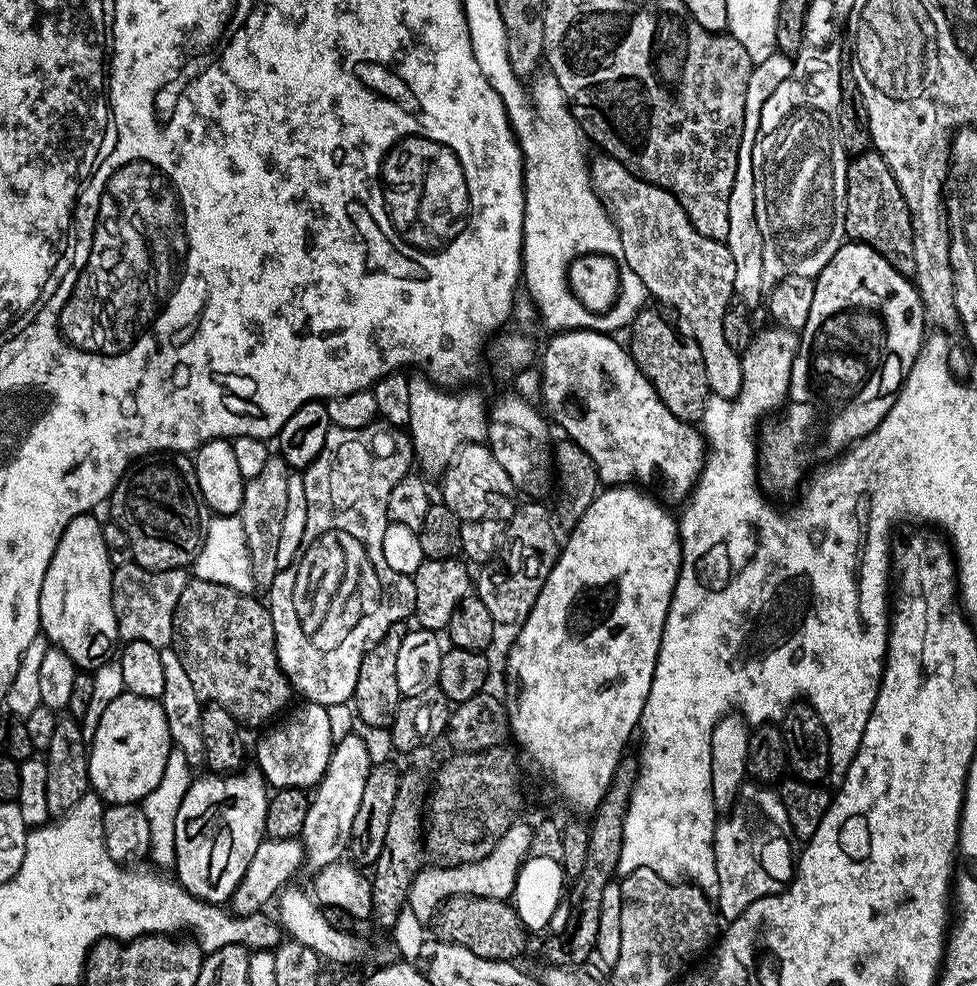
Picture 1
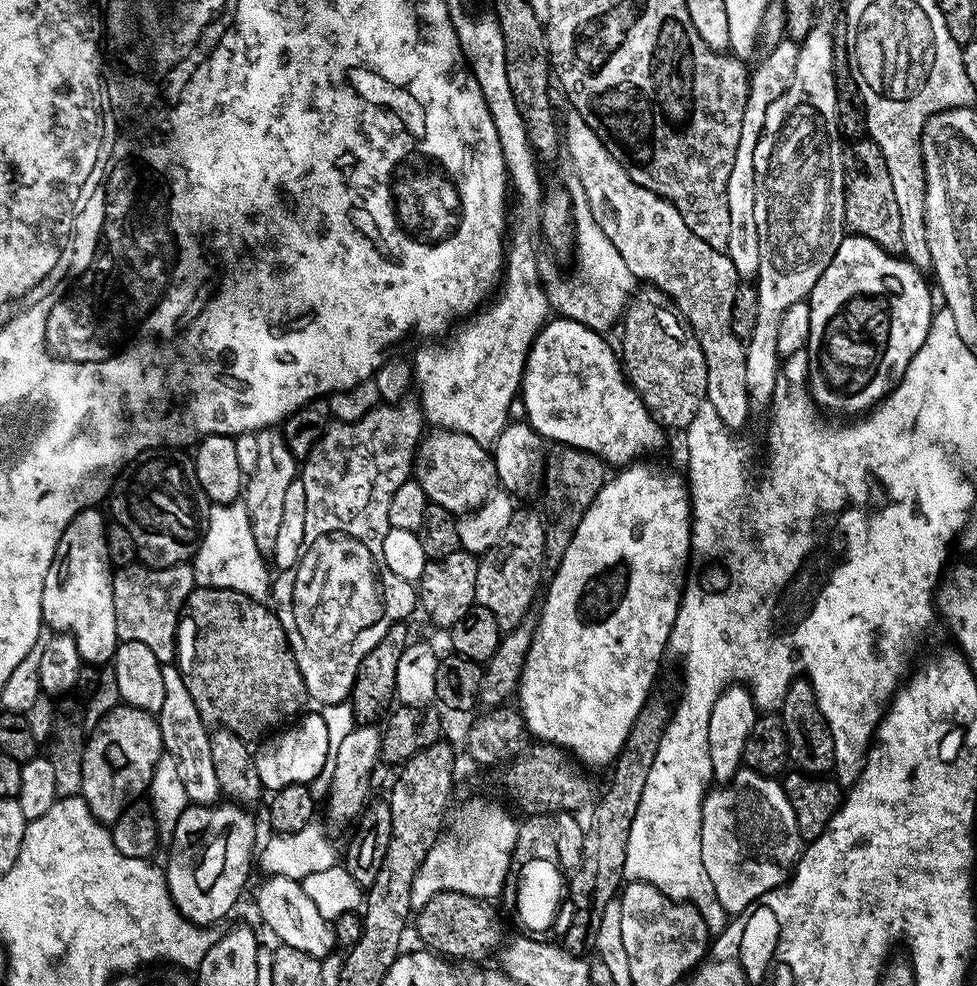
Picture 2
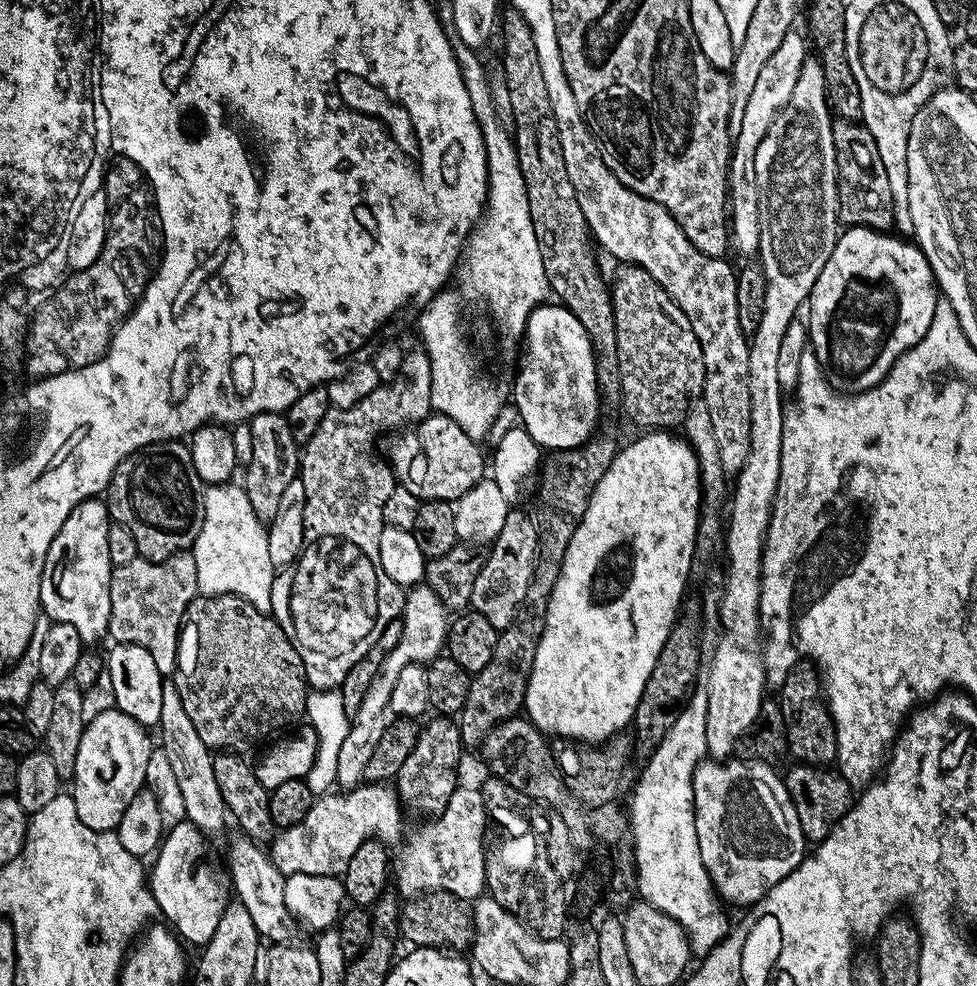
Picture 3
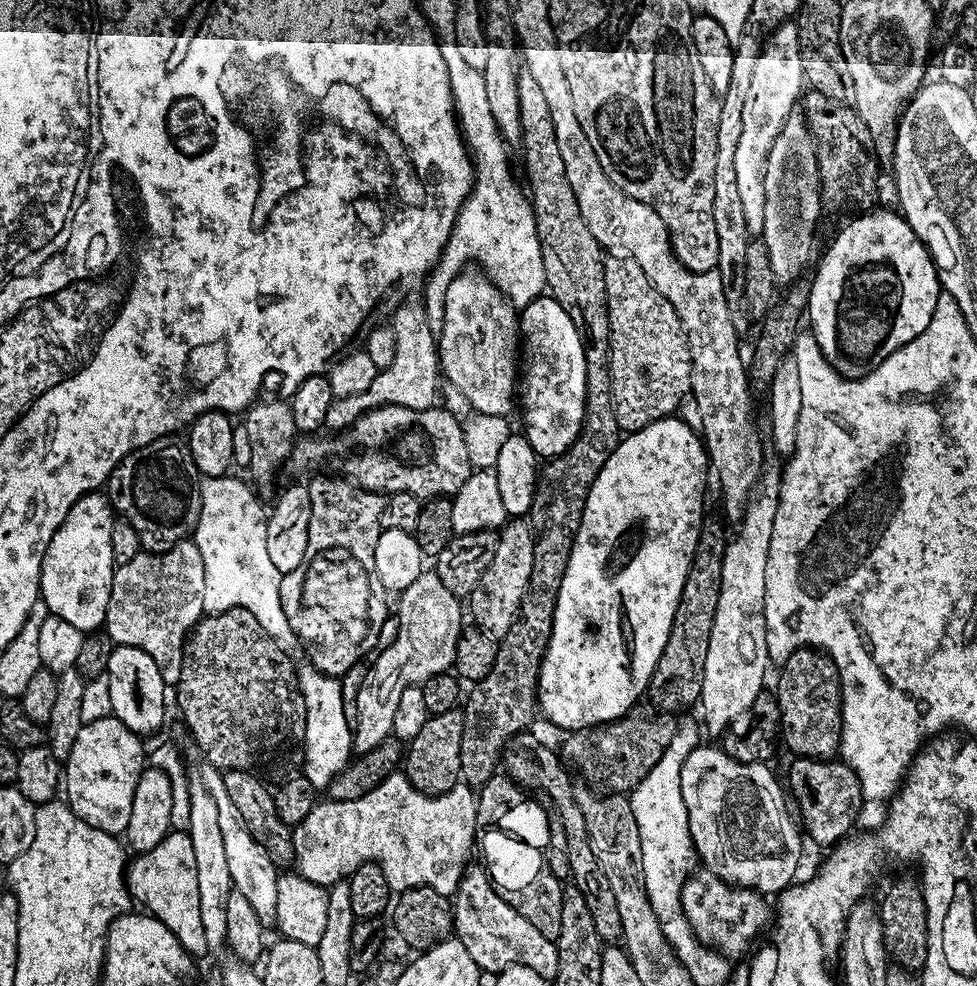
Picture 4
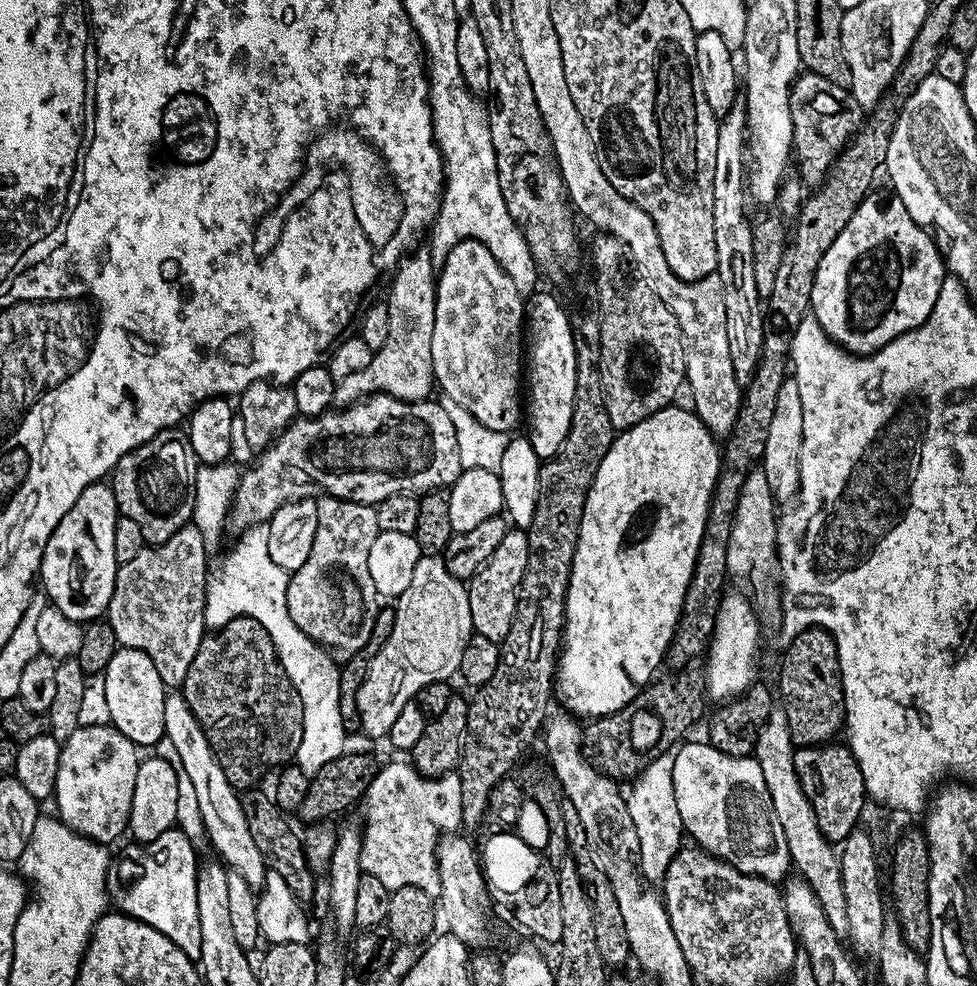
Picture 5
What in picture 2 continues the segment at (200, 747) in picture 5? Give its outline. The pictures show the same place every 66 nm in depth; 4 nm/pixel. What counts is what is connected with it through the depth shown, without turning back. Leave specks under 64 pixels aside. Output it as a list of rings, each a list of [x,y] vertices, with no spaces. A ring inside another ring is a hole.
[[[281,875],[268,876],[264,880],[256,890],[256,906],[263,922],[280,940],[278,942],[319,960],[331,955],[337,947],[336,936],[329,921],[322,918],[314,902],[306,897],[303,885]]]

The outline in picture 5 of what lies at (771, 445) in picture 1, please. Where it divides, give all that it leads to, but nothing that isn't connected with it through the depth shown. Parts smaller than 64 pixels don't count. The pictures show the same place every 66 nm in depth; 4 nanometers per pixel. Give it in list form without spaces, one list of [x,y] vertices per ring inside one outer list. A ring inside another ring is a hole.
[[[873,191],[857,206],[857,212],[850,218],[850,222],[846,223],[846,228],[838,234],[838,238],[834,239],[833,245],[826,250],[825,256],[821,258],[821,264],[818,266],[814,278],[811,315],[816,317],[822,330],[826,330],[826,334],[834,343],[839,344],[845,352],[854,356],[870,356],[894,338],[922,326],[922,322],[928,320],[930,310],[934,310],[934,302],[938,302],[938,294],[946,279],[946,261],[942,255],[942,250],[935,242],[933,233],[927,228],[918,226],[918,222],[914,222],[914,218],[910,218],[910,210],[906,210],[906,206],[902,206],[902,198],[885,192]]]

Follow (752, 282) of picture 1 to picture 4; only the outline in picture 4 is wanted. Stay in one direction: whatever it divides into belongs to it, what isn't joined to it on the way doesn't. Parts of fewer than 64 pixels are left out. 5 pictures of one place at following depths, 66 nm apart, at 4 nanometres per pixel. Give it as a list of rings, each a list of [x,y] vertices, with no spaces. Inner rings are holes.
[[[783,22],[771,29],[769,40],[763,41],[758,62],[751,79],[742,111],[742,134],[739,135],[734,165],[738,178],[739,197],[742,198],[743,213],[749,233],[764,231],[766,214],[766,182],[764,164],[768,161],[768,151],[776,145],[776,139],[788,116],[797,107],[806,88],[804,79],[804,52],[800,46],[795,23]]]

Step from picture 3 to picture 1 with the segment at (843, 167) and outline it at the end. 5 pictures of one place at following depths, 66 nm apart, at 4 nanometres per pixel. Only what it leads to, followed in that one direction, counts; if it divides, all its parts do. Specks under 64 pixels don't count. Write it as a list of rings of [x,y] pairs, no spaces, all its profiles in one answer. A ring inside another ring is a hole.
[[[867,150],[861,156],[852,156],[846,174],[846,218],[844,234],[849,241],[870,246],[890,266],[894,266],[903,276],[915,273],[914,242],[912,241],[911,215],[906,200],[898,188],[890,166],[886,166],[880,153]]]

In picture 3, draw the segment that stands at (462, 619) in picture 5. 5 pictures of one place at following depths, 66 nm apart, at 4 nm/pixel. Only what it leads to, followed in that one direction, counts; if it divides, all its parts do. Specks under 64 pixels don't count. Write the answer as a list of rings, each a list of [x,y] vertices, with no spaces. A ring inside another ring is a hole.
[[[421,582],[407,589],[402,619],[404,625],[398,646],[394,646],[394,650],[380,664],[380,671],[376,673],[374,682],[370,684],[366,698],[362,698],[362,706],[358,708],[358,714],[351,717],[346,742],[342,742],[342,750],[334,753],[336,780],[344,787],[341,789],[351,790],[361,787],[366,774],[366,765],[370,763],[370,757],[374,755],[384,729],[390,723],[388,703],[390,694],[394,694],[394,682],[398,682],[398,674],[402,674],[406,666],[428,662],[441,655],[448,643],[450,613],[438,598],[438,594],[434,594],[434,590],[428,588],[427,583]]]

